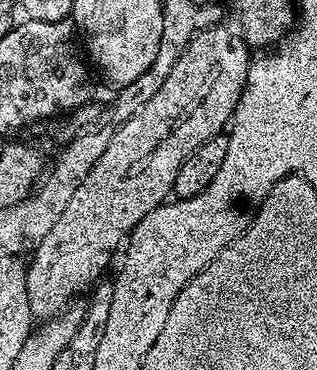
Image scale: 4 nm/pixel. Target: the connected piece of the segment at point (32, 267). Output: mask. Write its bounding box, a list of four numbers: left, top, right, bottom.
[25,25,251,321]

